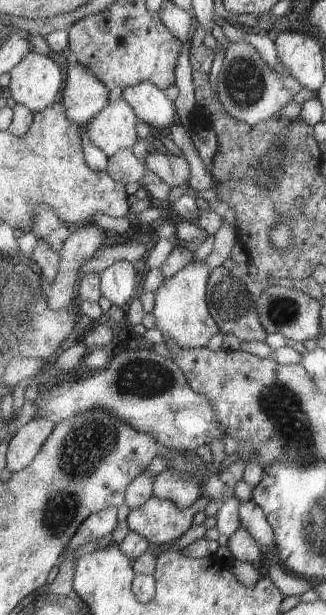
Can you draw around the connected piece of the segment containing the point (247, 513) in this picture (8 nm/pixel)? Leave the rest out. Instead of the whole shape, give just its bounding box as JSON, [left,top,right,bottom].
[239,502,276,560]

